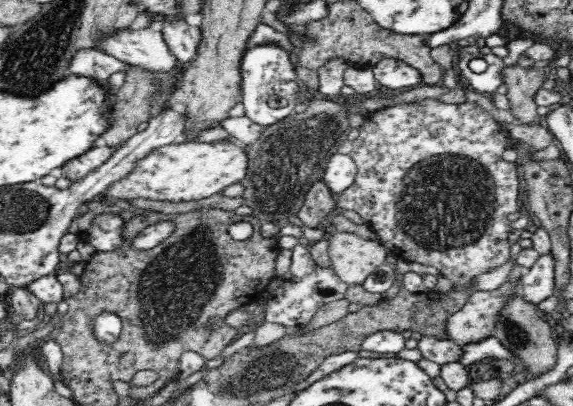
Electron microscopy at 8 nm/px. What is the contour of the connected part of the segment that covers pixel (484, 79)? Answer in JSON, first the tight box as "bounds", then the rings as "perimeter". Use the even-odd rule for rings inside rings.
{"bounds":[455,53,504,96],"perimeter":[[[492,53],[487,55],[464,54],[462,58],[456,58],[455,69],[461,70],[463,79],[468,85],[472,86],[476,93],[484,96],[494,94],[500,84],[504,83],[504,63],[502,59]],[[476,57],[482,57],[488,63],[487,69],[482,73],[474,73],[469,67],[470,60]]]}

